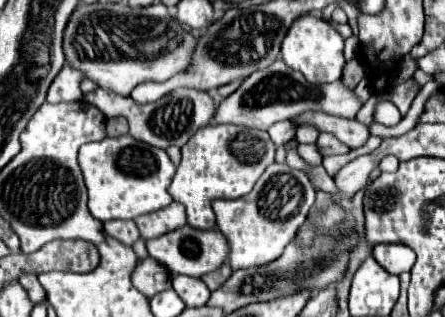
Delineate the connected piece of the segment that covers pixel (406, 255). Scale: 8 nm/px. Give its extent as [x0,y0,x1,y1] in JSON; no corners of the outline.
[373,244,415,274]

